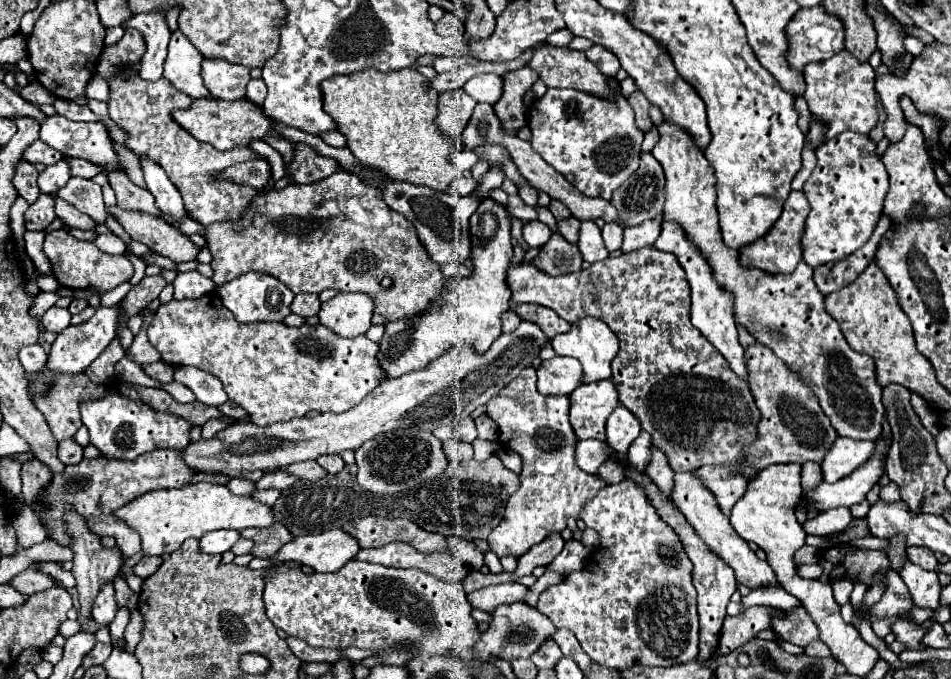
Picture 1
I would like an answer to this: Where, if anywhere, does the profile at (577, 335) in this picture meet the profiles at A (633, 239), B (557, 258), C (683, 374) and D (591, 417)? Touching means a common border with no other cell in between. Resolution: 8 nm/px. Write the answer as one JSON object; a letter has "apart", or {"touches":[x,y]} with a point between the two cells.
{"A":"apart","B":"apart","C":{"touches":[612,333]},"D":{"touches":[595,381]}}

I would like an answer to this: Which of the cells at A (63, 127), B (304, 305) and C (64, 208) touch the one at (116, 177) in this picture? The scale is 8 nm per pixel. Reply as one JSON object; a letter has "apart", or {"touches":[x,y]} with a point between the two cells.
{"A":{"touches":[112,169]},"B":"apart","C":"apart"}

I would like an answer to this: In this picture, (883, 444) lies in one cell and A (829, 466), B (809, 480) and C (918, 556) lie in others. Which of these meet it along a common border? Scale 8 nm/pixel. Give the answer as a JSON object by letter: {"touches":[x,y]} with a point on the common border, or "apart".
{"A":{"touches":[853,470]},"B":{"touches":[812,487]},"C":"apart"}

